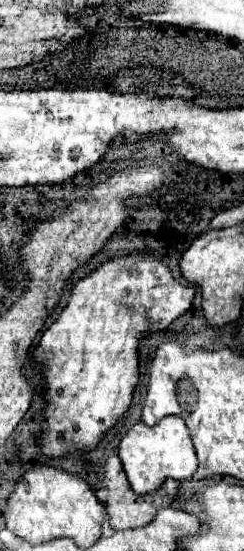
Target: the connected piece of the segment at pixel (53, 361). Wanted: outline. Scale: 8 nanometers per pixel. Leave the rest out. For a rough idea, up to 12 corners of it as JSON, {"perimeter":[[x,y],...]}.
{"perimeter":[[134,252],[78,278],[42,334],[42,458],[128,410],[140,334],[194,286]]}

